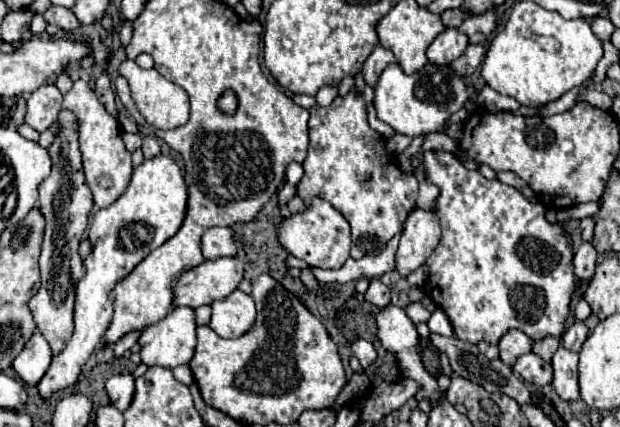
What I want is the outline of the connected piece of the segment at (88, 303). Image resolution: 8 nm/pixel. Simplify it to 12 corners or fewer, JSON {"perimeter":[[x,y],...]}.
{"perimeter":[[172,156],[132,172],[94,214],[76,330],[38,382],[76,384],[112,318],[108,292],[170,240],[188,210]]}

